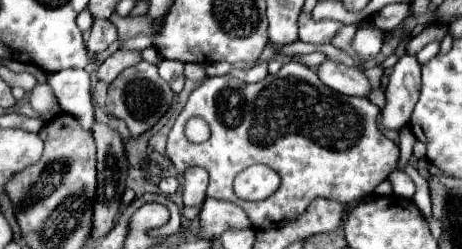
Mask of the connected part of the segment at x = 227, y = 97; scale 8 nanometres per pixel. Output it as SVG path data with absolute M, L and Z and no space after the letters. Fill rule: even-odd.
M290 61L290 63L282 65L280 73L268 75L268 79L252 83L252 85L242 83L242 81L234 79L232 75L204 79L192 91L186 107L178 115L174 127L168 135L166 153L170 157L170 163L178 171L178 175L184 175L186 167L208 169L210 185L206 189L206 197L236 203L238 207L242 207L246 211L254 229L266 231L272 227L272 223L298 219L298 215L302 215L302 211L306 211L310 201L320 195L330 197L334 201L354 203L354 201L374 193L374 187L380 181L384 181L390 175L390 171L396 169L396 161L398 161L398 145L392 143L390 139L386 139L376 125L378 113L380 113L378 107L372 105L368 99L338 95L336 91L330 91L330 87L326 87L318 79L316 71L312 71L310 67L306 67L298 61ZM192 117L202 117L208 123L210 133L212 133L208 141L204 141L204 143L188 141L184 127L186 127L188 119L192 119ZM254 163L272 167L280 175L282 183L278 187L278 191L264 201L258 201L258 203L240 201L232 189L232 181L242 169L246 169Z

